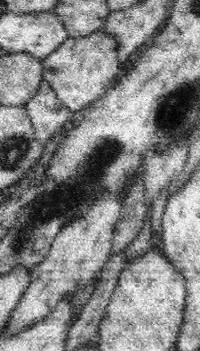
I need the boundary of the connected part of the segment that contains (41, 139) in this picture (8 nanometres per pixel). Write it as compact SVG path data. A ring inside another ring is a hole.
M42 79L38 93L25 103L27 114L34 127L36 140L44 147L58 129L76 116L68 109L50 84Z

